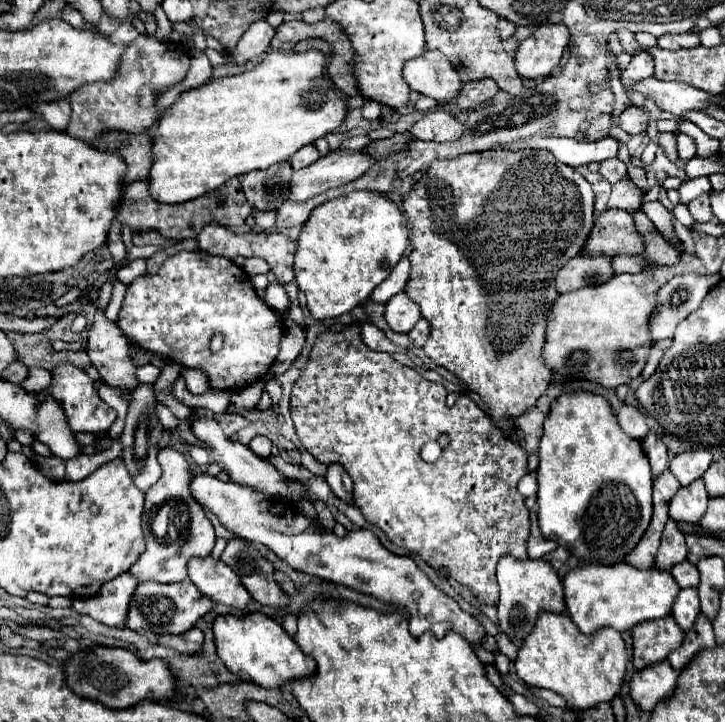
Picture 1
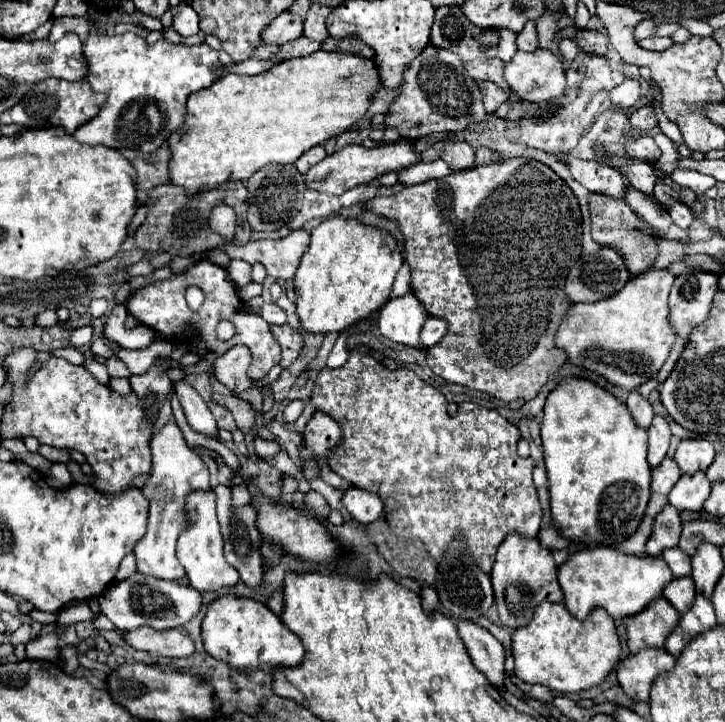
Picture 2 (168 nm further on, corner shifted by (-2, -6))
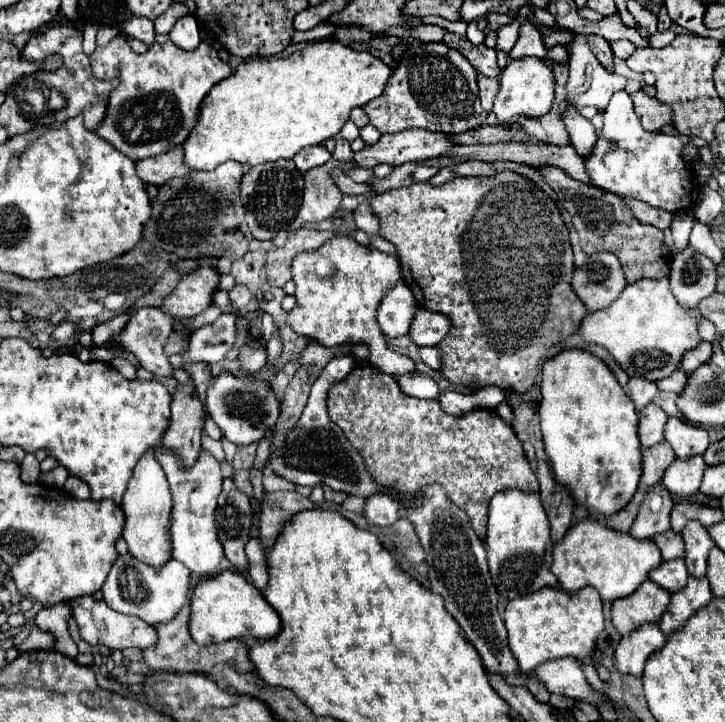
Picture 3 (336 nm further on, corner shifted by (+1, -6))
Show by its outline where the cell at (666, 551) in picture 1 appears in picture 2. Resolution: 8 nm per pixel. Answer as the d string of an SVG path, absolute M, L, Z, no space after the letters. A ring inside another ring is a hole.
M670 504L656 516L656 524L654 524L654 532L646 544L646 554L656 558L662 556L662 552L666 548L678 548L680 542L680 534L682 534L682 520L676 508L672 508Z

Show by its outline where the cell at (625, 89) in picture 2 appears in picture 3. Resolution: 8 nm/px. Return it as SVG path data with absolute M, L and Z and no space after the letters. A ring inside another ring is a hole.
M625 90L615 92L611 96L603 114L603 132L597 138L593 154L585 158L591 184L605 192L613 192L621 198L635 198L649 206L663 208L669 212L679 212L693 206L701 186L695 172L683 160L683 140L667 132L643 130L633 110L631 96Z

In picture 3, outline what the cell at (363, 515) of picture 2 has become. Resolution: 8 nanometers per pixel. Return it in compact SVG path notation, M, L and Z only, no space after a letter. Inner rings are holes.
M375 494L371 498L367 498L365 504L365 516L367 522L373 526L391 526L399 520L401 514L401 504L389 496L383 494Z

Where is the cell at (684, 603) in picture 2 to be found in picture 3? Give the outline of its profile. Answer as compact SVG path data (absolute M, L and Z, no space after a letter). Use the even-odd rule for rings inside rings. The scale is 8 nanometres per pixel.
M675 558L675 560L663 560L663 566L657 566L657 570L651 570L649 578L673 594L685 586L689 574L683 558Z

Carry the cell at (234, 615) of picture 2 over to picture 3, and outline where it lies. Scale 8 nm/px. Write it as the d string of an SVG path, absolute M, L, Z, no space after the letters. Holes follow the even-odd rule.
M221 570L211 578L203 578L193 586L191 614L189 614L189 634L201 644L217 644L231 638L265 640L277 636L281 630L281 620L277 612L269 606L265 596L247 582L247 578L235 570Z

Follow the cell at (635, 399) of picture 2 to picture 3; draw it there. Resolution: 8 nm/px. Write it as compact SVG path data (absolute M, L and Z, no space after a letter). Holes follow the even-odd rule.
M629 378L629 396L635 402L635 408L641 410L643 406L647 406L653 396L657 394L657 384L649 382L647 378Z

